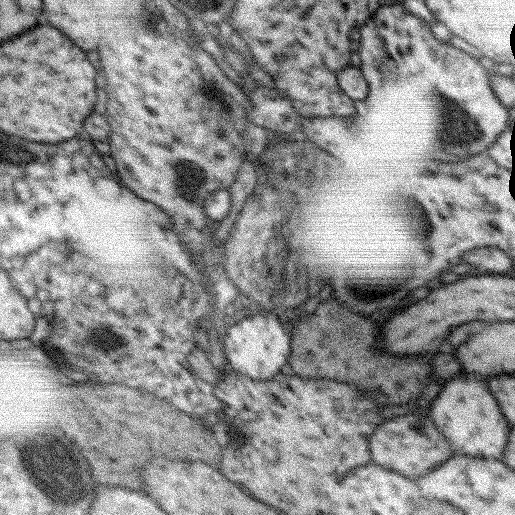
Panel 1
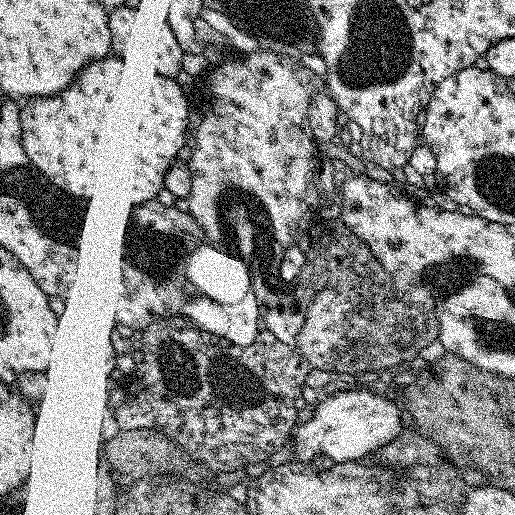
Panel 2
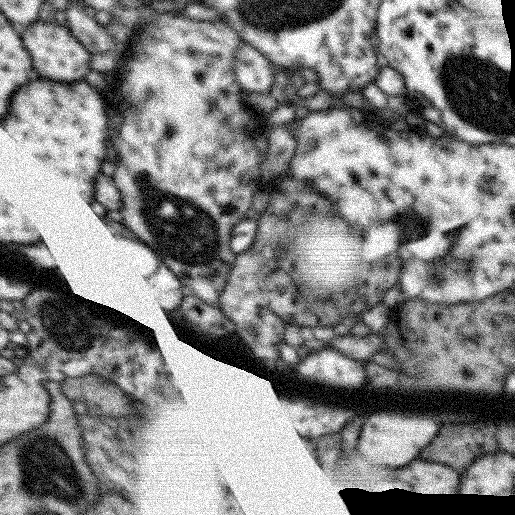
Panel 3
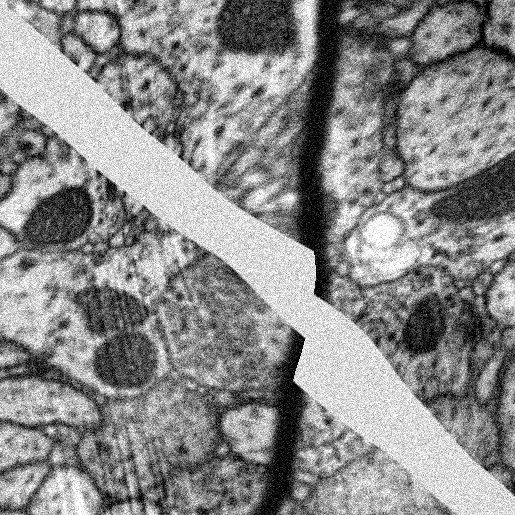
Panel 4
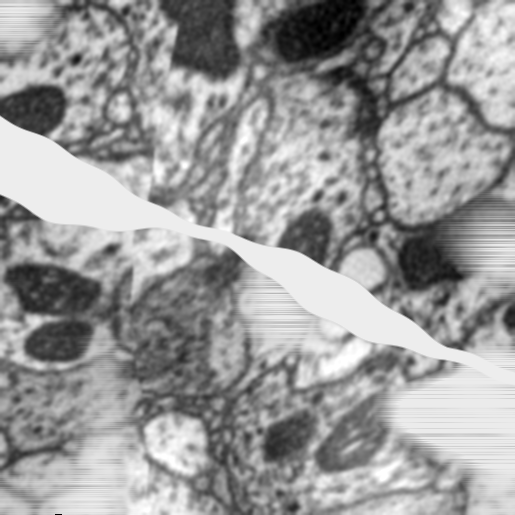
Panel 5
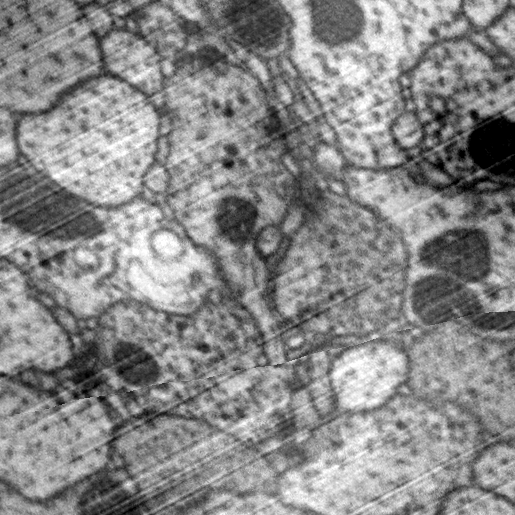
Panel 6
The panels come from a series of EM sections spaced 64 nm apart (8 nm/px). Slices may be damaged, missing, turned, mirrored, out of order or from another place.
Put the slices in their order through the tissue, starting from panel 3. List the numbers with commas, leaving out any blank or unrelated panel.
3, 2, 5, 4, 6, 1

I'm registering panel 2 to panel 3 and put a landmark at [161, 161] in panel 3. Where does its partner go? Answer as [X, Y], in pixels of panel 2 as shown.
[241, 152]

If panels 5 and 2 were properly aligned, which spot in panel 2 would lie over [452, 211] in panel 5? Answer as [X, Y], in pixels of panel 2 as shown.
[53, 180]

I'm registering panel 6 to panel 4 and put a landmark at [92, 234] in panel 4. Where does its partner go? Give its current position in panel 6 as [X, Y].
[472, 167]

